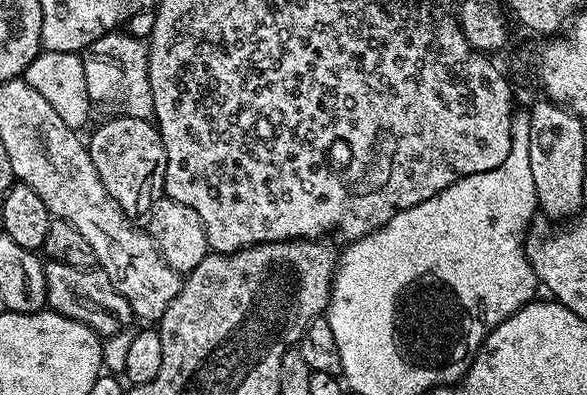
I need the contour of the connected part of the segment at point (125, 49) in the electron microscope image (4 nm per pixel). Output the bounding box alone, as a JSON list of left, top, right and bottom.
[82,32,155,121]

